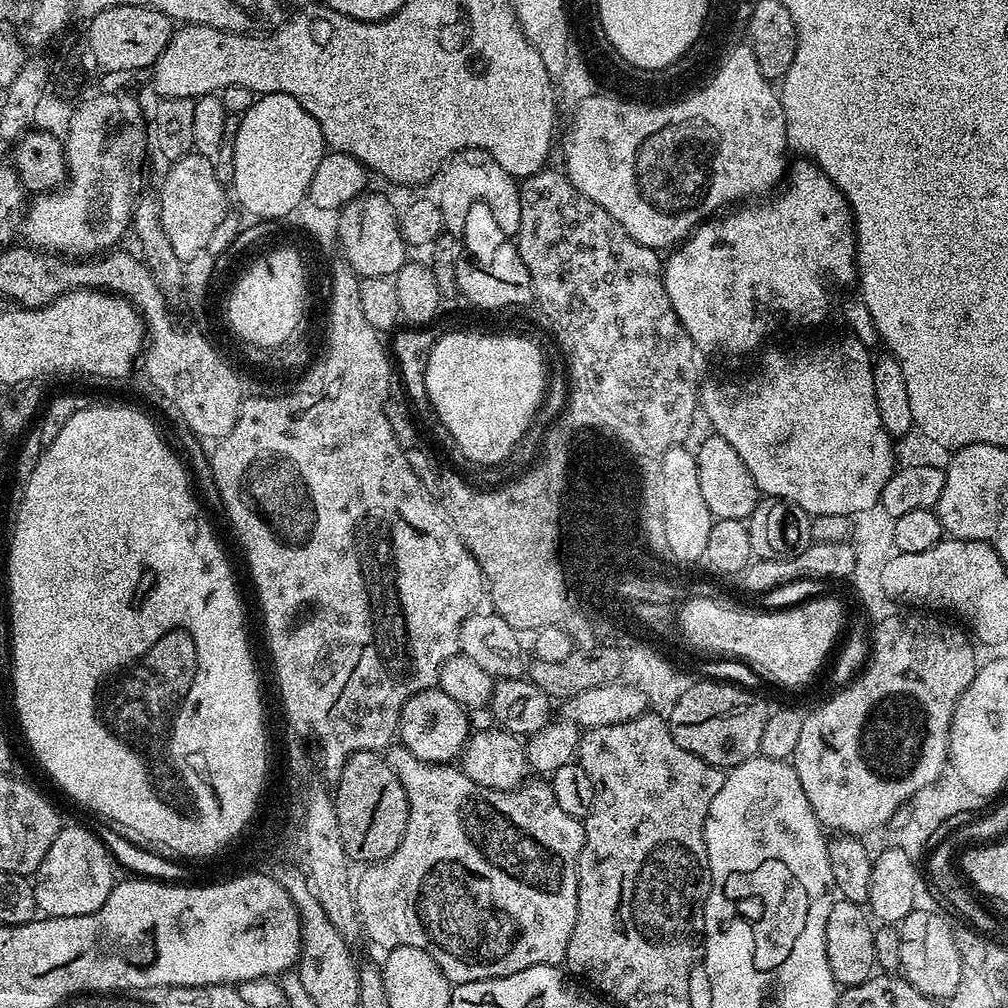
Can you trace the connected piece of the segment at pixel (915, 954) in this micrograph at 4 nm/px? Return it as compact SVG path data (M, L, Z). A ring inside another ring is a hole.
M917 906L901 920L899 930L902 940L902 960L900 967L905 980L926 994L932 1000L947 1002L959 990L962 958L959 944L955 941L954 924L940 912Z

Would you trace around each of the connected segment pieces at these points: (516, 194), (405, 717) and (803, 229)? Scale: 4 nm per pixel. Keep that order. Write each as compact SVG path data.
M478 147L463 148L456 152L452 157L445 161L444 167L438 176L438 194L436 201L439 206L440 213L443 218L443 227L445 231L454 234L458 238L462 238L466 228L467 215L470 214L470 209L476 204L490 206L494 210L494 218L497 225L501 227L502 232L510 237L515 237L521 228L521 196L520 187L517 179L504 170L494 156L488 151Z
M439 686L427 688L414 694L414 698L402 706L399 743L410 750L414 758L427 764L452 764L464 751L464 744L469 738L468 716L469 713L463 706L454 702L454 698L450 698L450 694L446 694Z
M793 159L786 172L786 183L768 199L733 207L727 214L720 214L705 220L703 224L697 224L691 236L683 244L671 249L663 261L664 285L666 294L670 294L670 306L674 306L674 314L678 314L686 334L690 334L701 353L717 352L720 356L744 356L747 352L754 351L767 336L774 335L779 328L808 328L811 324L820 324L828 316L828 292L824 289L824 279L829 276L840 284L853 283L856 280L856 224L852 221L852 208L838 190L838 186L830 182L830 178L826 178L823 170L810 160Z

